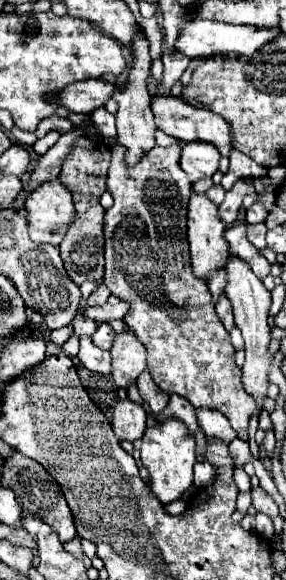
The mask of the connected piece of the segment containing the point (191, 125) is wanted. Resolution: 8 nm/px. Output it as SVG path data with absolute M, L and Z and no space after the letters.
M152 96L152 110L154 110L154 118L156 118L156 126L166 132L168 136L174 136L182 142L208 142L214 144L222 156L228 156L232 150L232 142L230 142L230 126L224 122L224 118L220 118L218 114L210 112L210 110L198 110L186 102L182 102L180 98L174 96Z

